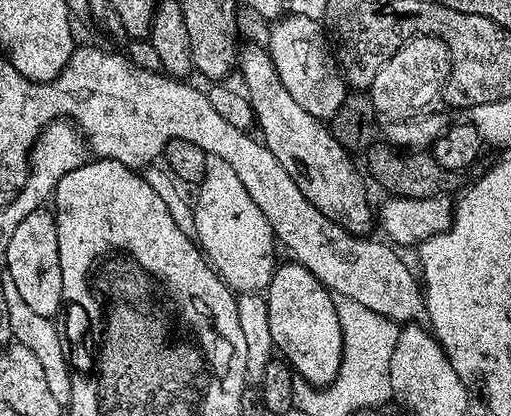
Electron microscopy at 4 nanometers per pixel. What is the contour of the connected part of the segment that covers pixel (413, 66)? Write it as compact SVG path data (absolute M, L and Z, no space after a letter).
M416 35L403 46L389 60L379 68L369 90L369 96L376 114L387 116L387 119L406 119L430 110L435 100L440 100L447 84L447 76L451 73L451 56L445 42L434 35Z

